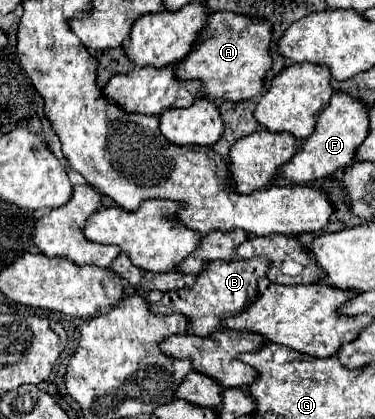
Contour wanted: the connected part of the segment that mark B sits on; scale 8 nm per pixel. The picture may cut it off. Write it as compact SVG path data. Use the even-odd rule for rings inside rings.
M264 258L232 260L232 262L216 260L198 274L200 278L196 278L194 286L170 292L172 302L178 308L178 312L188 318L188 322L192 326L190 334L210 336L212 332L222 328L222 322L228 316L244 312L246 304L252 304L252 300L258 298L258 280L266 278L266 274L268 274L268 260L264 260Z

